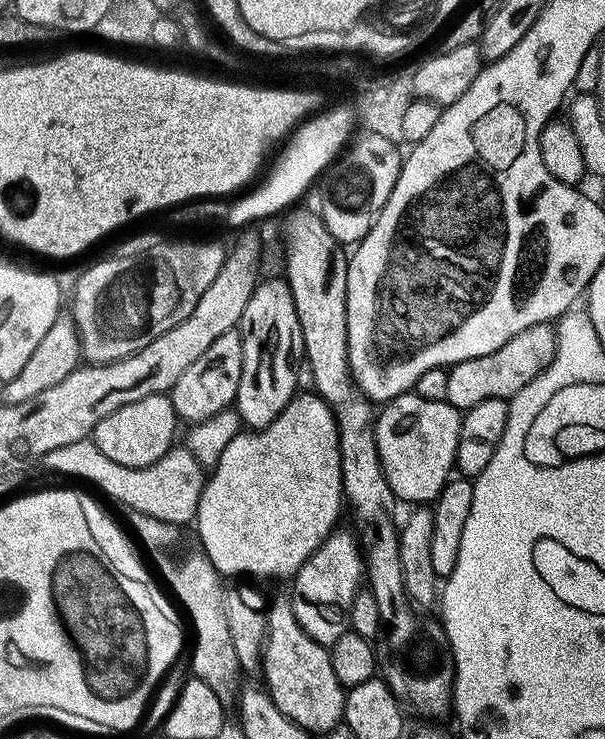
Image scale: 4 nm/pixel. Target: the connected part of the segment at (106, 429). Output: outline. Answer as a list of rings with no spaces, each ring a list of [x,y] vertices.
[[[171,395],[147,396],[114,410],[114,414],[106,414],[106,418],[102,418],[102,422],[98,422],[92,431],[90,439],[98,446],[98,450],[102,450],[102,454],[106,454],[106,458],[118,462],[118,466],[141,468],[158,462],[158,458],[174,447],[175,440],[172,439],[176,436],[176,424],[178,417]]]

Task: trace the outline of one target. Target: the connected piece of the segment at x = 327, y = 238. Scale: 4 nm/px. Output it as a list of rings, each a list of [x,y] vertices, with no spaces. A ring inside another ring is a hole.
[[[302,207],[285,215],[288,246],[284,274],[298,310],[299,325],[302,326],[305,361],[312,374],[315,393],[323,397],[336,416],[342,478],[376,480],[376,476],[385,474],[378,458],[376,410],[357,387],[349,370],[346,334],[348,254],[340,241],[330,234],[319,211]]]

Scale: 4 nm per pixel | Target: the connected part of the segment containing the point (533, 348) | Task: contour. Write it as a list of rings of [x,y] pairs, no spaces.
[[[551,323],[535,324],[522,334],[510,338],[506,346],[498,346],[494,354],[482,354],[482,358],[470,358],[466,362],[458,362],[448,368],[450,383],[446,390],[446,400],[455,408],[467,410],[470,406],[478,406],[486,398],[498,398],[499,400],[511,400],[538,374],[550,366],[550,362],[556,353],[556,329]]]

